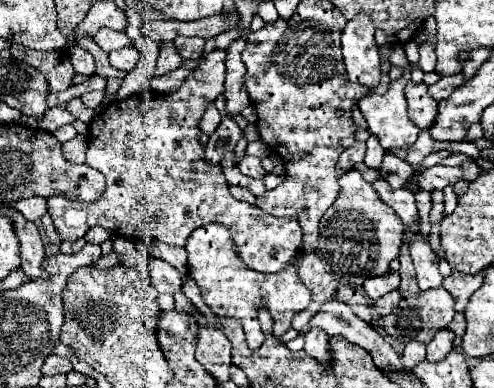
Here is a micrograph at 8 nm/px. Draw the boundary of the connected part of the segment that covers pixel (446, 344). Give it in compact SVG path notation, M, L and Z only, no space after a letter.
M447 328L437 332L433 342L427 344L427 360L429 362L443 360L451 352L451 342L453 342L453 332L449 332Z

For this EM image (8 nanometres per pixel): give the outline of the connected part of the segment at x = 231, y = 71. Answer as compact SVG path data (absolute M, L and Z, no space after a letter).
M243 32L243 38L231 42L231 46L227 48L227 80L225 80L225 112L229 118L241 114L243 108L249 106L249 96L245 92L245 84L243 84L243 74L245 74L245 66L241 64L241 48L245 48L245 36L247 32Z

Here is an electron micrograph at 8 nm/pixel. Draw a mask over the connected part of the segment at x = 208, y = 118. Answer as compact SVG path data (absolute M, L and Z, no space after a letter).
M211 104L211 106L205 110L205 116L201 118L201 132L207 134L207 136L211 136L211 134L217 130L219 124L221 124L221 114L219 114L219 110L215 108L215 104Z

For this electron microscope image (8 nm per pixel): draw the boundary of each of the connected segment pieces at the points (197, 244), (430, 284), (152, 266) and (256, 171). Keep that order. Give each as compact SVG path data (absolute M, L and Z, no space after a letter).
M207 224L193 230L185 244L185 250L189 254L189 276L197 282L205 304L217 316L237 318L243 324L243 330L247 334L247 346L251 350L257 350L265 340L265 332L261 330L257 320L259 308L269 310L273 318L273 336L281 338L289 330L291 318L309 306L309 290L297 280L295 268L283 268L277 274L261 274L245 268L237 252L233 252L233 240L229 240L229 232L225 232L221 224Z
M421 234L417 236L417 240L413 240L411 258L417 272L417 284L421 290L433 290L443 286L443 276L439 274L439 258Z
M153 258L147 264L147 274L151 276L153 286L157 288L157 292L167 292L167 294L175 294L177 290L181 290L181 282L183 276L177 268L169 266L167 262Z
M243 156L243 159L239 163L239 170L245 176L251 176L251 178L263 178L265 176L261 158L255 156Z

